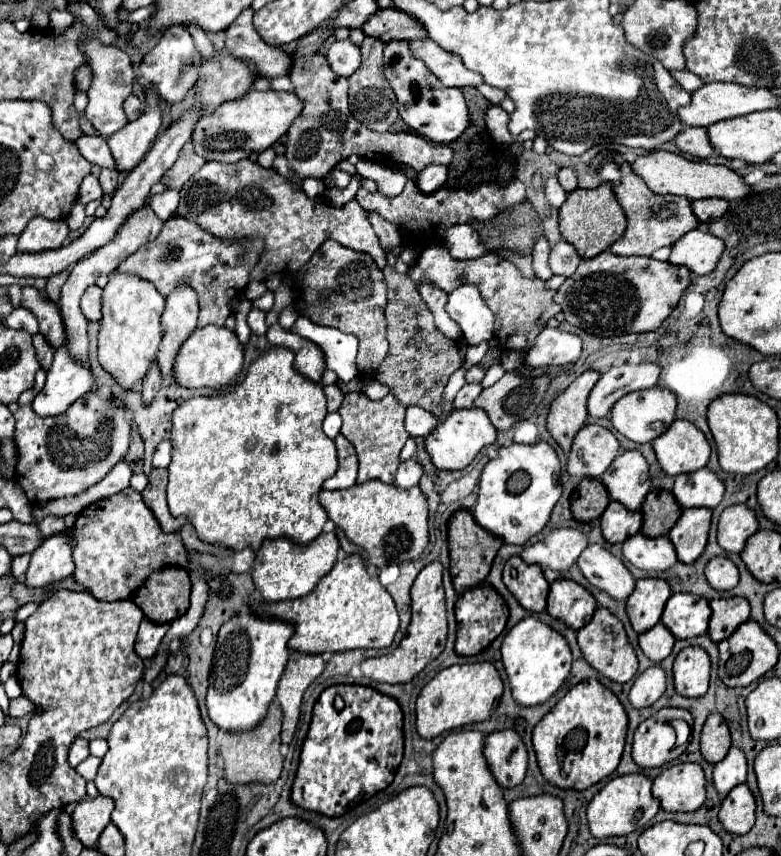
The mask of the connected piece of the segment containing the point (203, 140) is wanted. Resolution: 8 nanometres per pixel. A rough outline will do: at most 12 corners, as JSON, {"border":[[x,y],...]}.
{"border":[[251,91],[197,121],[195,153],[263,153],[301,115],[287,91]]}

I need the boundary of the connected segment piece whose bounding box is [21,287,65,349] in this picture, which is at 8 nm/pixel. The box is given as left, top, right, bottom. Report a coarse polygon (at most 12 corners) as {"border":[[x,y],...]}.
{"border":[[23,287],[21,307],[31,309],[55,349],[65,341],[61,311],[43,291]]}

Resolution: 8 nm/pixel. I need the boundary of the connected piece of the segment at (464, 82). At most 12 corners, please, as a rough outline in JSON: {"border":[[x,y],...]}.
{"border":[[435,41],[411,49],[447,87],[477,87],[483,79],[459,55]]}

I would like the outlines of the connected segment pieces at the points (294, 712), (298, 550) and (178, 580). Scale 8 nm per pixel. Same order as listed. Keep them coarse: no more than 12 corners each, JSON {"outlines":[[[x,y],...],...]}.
{"outlines":[[[293,651],[277,685],[285,715],[283,743],[293,739],[303,693],[323,673],[321,653]],[[265,539],[253,583],[267,603],[303,597],[335,565],[339,541]],[[163,567],[133,601],[155,623],[189,607],[189,575]]]}

